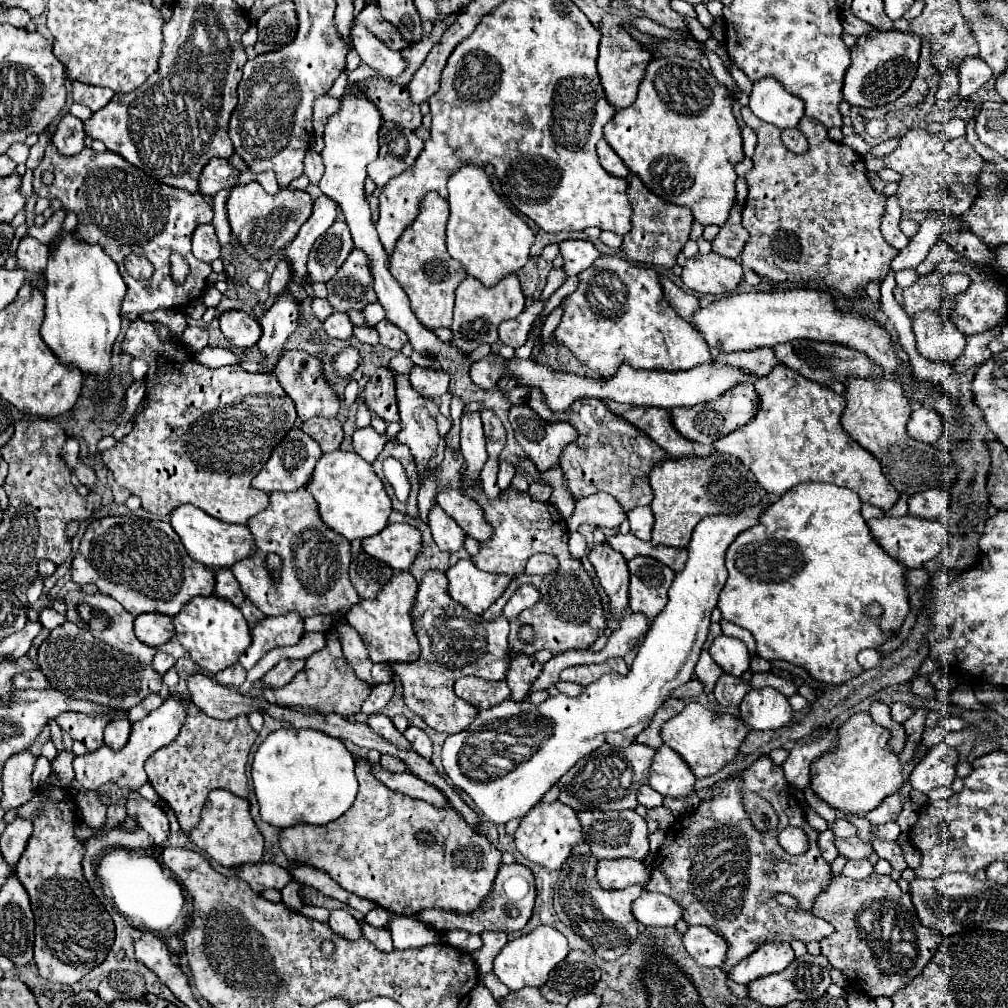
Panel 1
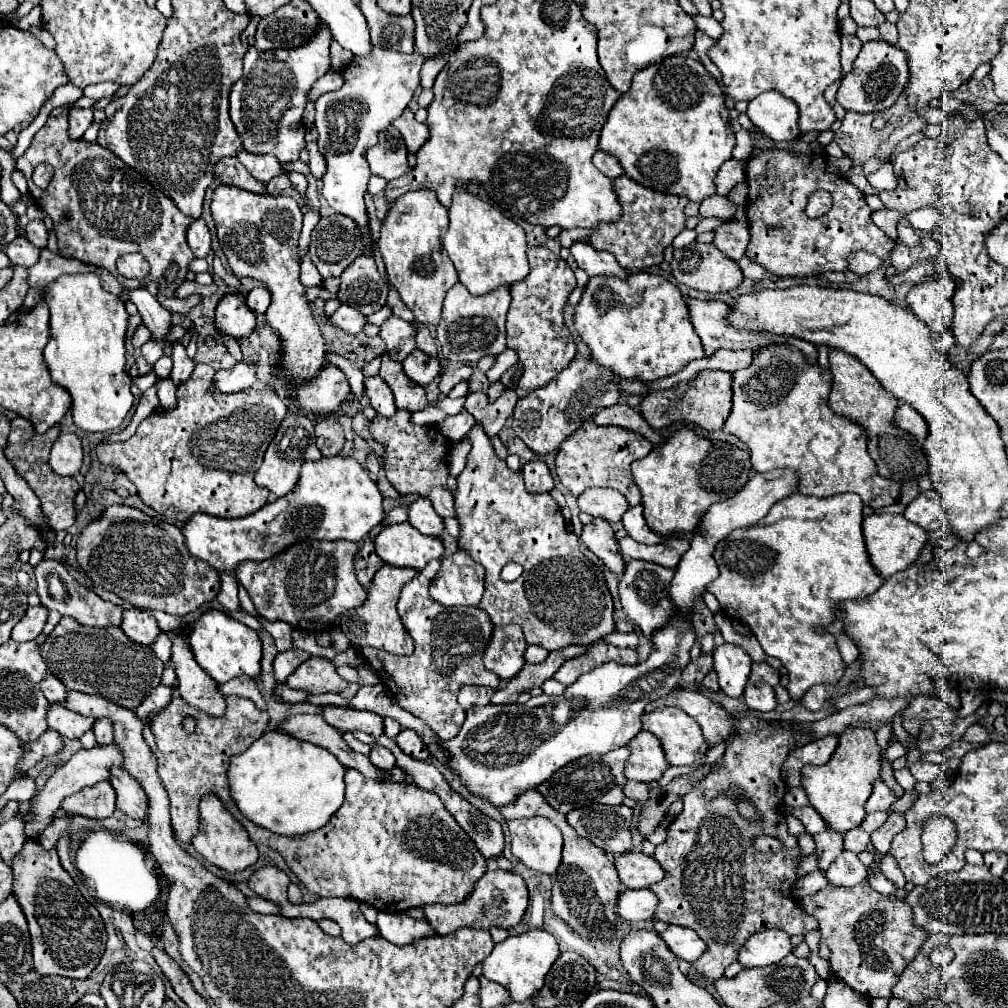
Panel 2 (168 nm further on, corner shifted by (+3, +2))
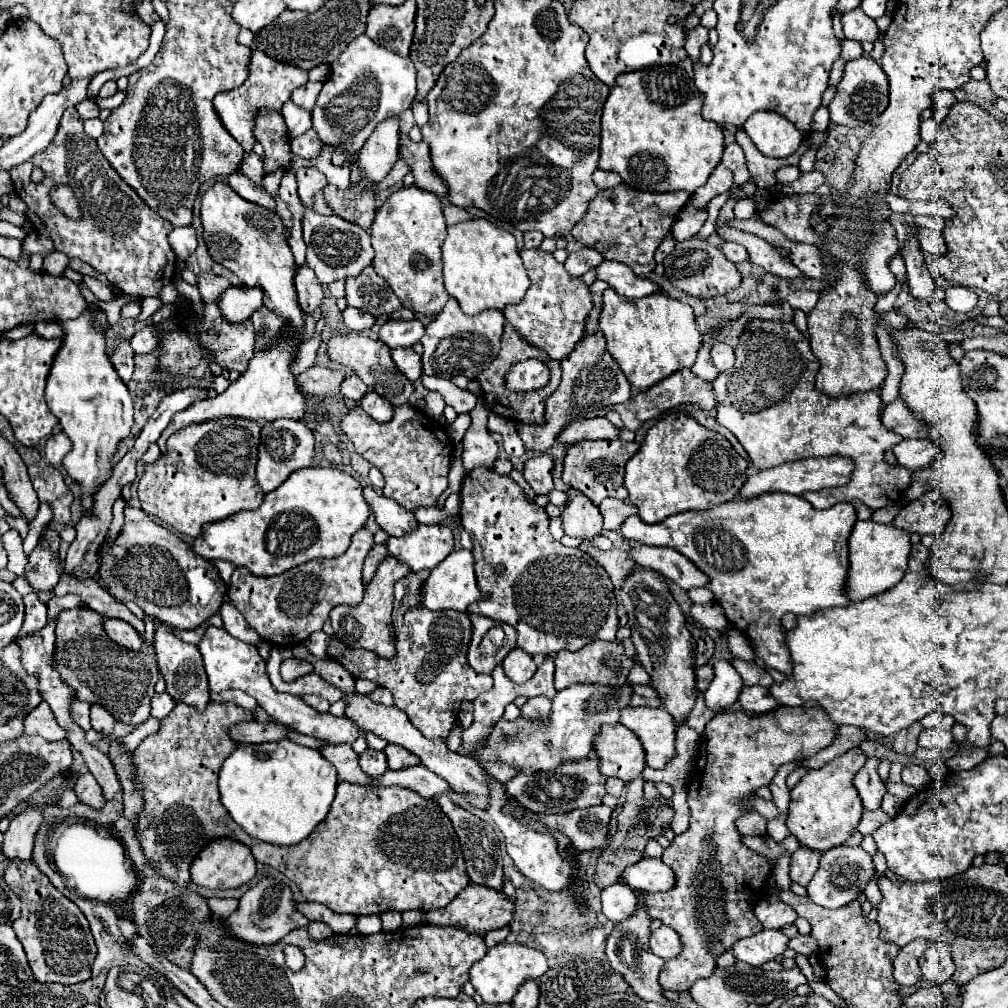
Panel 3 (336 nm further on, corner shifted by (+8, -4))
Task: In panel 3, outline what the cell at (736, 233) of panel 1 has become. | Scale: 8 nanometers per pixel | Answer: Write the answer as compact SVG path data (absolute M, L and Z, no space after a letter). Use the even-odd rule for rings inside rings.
M726 241L726 243L720 245L720 249L722 249L722 253L726 255L726 259L730 259L732 263L742 263L742 261L748 259L748 251L746 251L742 245L738 245L738 243Z

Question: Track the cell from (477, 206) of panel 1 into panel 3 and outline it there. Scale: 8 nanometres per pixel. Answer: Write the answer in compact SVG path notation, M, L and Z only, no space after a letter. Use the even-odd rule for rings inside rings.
M468 219L450 225L446 241L442 243L442 263L446 291L468 315L478 315L484 309L504 309L508 303L518 303L530 285L514 235L486 219Z

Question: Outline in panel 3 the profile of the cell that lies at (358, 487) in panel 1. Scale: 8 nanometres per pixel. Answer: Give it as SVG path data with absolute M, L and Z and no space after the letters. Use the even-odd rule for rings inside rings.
M304 467L294 471L278 491L268 493L256 511L206 523L194 539L192 551L208 561L224 559L236 567L244 565L254 575L280 575L310 559L342 555L350 537L366 525L368 517L370 507L362 495L362 485L354 477L334 467ZM270 529L276 529L276 553L268 551Z

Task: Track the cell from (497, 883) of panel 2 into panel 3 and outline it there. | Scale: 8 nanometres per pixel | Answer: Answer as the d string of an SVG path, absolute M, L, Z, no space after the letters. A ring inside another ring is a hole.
M468 885L448 907L438 909L438 911L428 911L422 915L422 921L430 923L430 925L440 925L440 927L458 927L464 929L468 933L476 933L476 935L486 935L492 929L502 929L508 927L514 919L514 901L510 897L506 897L502 891L484 887L484 885Z

